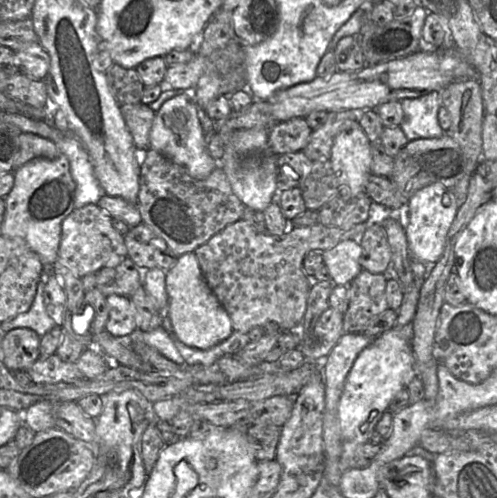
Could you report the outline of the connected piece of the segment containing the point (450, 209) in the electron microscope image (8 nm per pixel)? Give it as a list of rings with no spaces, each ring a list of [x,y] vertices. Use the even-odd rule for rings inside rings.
[[[440,182],[418,190],[409,200],[409,224],[406,228],[406,238],[411,255],[424,264],[436,264],[444,253],[446,237],[458,209],[452,189]]]

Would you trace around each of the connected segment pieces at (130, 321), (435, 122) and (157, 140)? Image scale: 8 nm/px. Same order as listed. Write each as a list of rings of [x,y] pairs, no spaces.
[[[112,294],[106,297],[109,318],[105,330],[114,337],[125,337],[136,329],[135,309],[127,296]]]
[[[432,91],[418,98],[405,98],[400,102],[404,116],[399,126],[409,141],[438,138],[445,133],[438,119],[441,106],[439,91]]]
[[[180,92],[166,100],[158,111],[149,132],[150,149],[181,165],[195,179],[206,179],[219,166],[207,149],[207,139],[198,117],[198,107],[190,92]]]

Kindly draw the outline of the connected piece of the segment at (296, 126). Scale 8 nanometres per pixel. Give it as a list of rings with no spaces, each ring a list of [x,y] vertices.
[[[303,117],[276,122],[268,130],[269,146],[276,155],[302,151],[312,131]]]

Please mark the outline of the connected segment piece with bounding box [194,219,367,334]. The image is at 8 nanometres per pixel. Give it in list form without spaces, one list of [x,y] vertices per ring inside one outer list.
[[[240,219],[197,247],[194,253],[208,286],[228,313],[234,331],[247,334],[254,327],[262,327],[266,323],[274,322],[281,330],[290,332],[298,330],[304,318],[313,282],[303,269],[305,255],[312,250],[331,249],[342,240],[353,239],[360,244],[366,229],[367,222],[354,225],[348,231],[317,223],[306,227],[290,227],[282,236],[274,236],[268,232],[260,233],[247,221]]]

